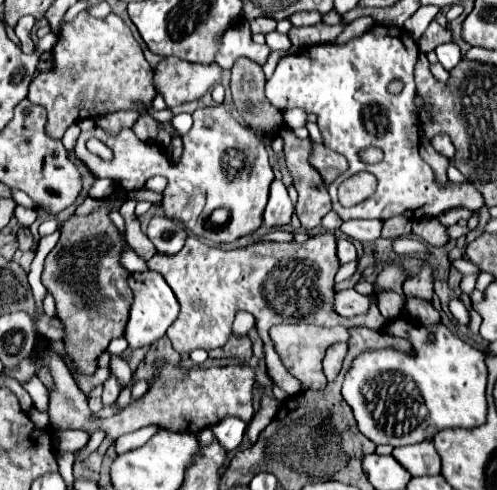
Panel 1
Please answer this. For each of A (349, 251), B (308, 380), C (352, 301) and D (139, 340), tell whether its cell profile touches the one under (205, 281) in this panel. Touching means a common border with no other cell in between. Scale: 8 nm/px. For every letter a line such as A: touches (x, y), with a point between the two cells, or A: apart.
A: touches (335, 250)
B: touches (279, 354)
C: touches (333, 308)
D: touches (173, 293)

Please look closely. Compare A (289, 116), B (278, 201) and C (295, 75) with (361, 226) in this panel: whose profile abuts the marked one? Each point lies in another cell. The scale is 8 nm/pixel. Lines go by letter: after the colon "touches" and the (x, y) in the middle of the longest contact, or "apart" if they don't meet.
A: apart
B: apart
C: touches (363, 218)

